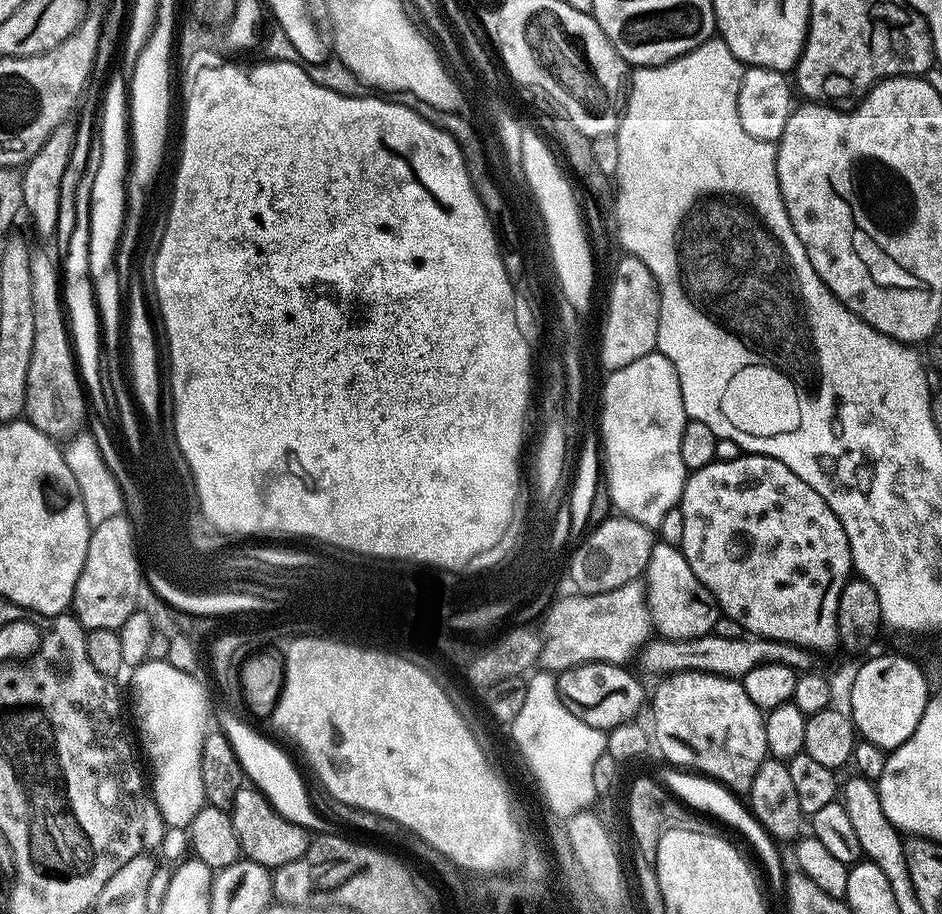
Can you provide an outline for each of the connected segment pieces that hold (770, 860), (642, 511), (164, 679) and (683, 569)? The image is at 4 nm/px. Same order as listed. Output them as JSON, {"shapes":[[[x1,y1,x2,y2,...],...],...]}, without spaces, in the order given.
{"shapes":[[[674,766,665,767,665,771,658,780,664,787,691,811,704,812,714,816,716,819,734,828,752,846,758,854,771,884,780,889,786,882,786,867,782,864,782,856,777,848,779,845,773,836,757,820,749,807,731,789,725,787,721,782,713,780,701,773,694,773,690,770,677,768]],[[657,351,638,358,638,362,630,362,630,366,611,369,607,375,598,435,602,441,602,468,606,476,608,472,608,496,619,515,656,530,662,518,679,505,684,492,686,469,682,462,682,430,689,419,682,402,682,386,670,358]],[[150,658,133,669,131,673,134,688,134,714,138,726,138,742,146,757,146,764,150,773,150,791,155,802,163,814,167,827,186,830,198,814,198,810,205,807,205,787,202,786,201,752,202,742,205,740,209,726,208,716,210,704,205,686,193,673,188,673,171,666,167,659]],[[653,543,652,561,646,573,646,595,650,601,653,629,665,640,690,640,707,636,721,618,720,604,698,582,684,553,675,544]]]}

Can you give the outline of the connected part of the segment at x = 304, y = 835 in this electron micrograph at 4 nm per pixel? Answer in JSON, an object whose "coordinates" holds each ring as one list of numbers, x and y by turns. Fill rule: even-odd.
{"coordinates":[[242,786,236,791,230,815,241,853,264,868,275,870,286,866,286,862,294,862,294,858,300,858,308,849,309,833,294,822,287,821,256,787]]}

